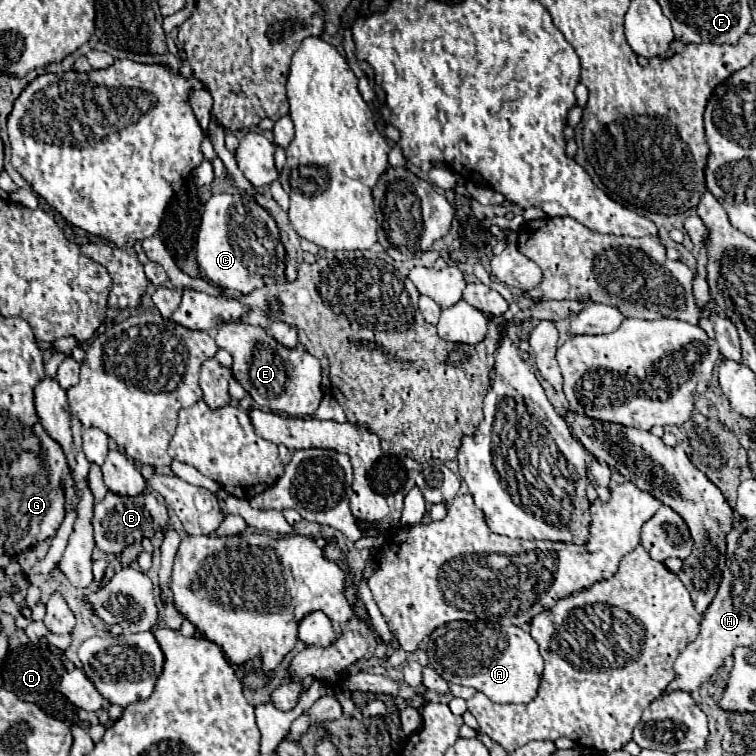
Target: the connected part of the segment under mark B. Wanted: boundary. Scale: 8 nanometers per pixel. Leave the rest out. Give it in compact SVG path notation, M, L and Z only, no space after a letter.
M107 493L101 503L95 503L93 515L93 529L95 529L95 543L105 553L121 553L133 541L141 541L143 537L151 537L151 531L165 531L167 529L167 509L153 497L151 493L141 493L137 497L121 497Z

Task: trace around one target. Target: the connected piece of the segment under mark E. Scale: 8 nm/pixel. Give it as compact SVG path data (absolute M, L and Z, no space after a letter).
M239 321L225 323L217 337L217 345L233 355L233 377L253 397L263 411L285 413L289 417L313 415L323 399L319 359L307 351L281 347L261 327L251 327Z

